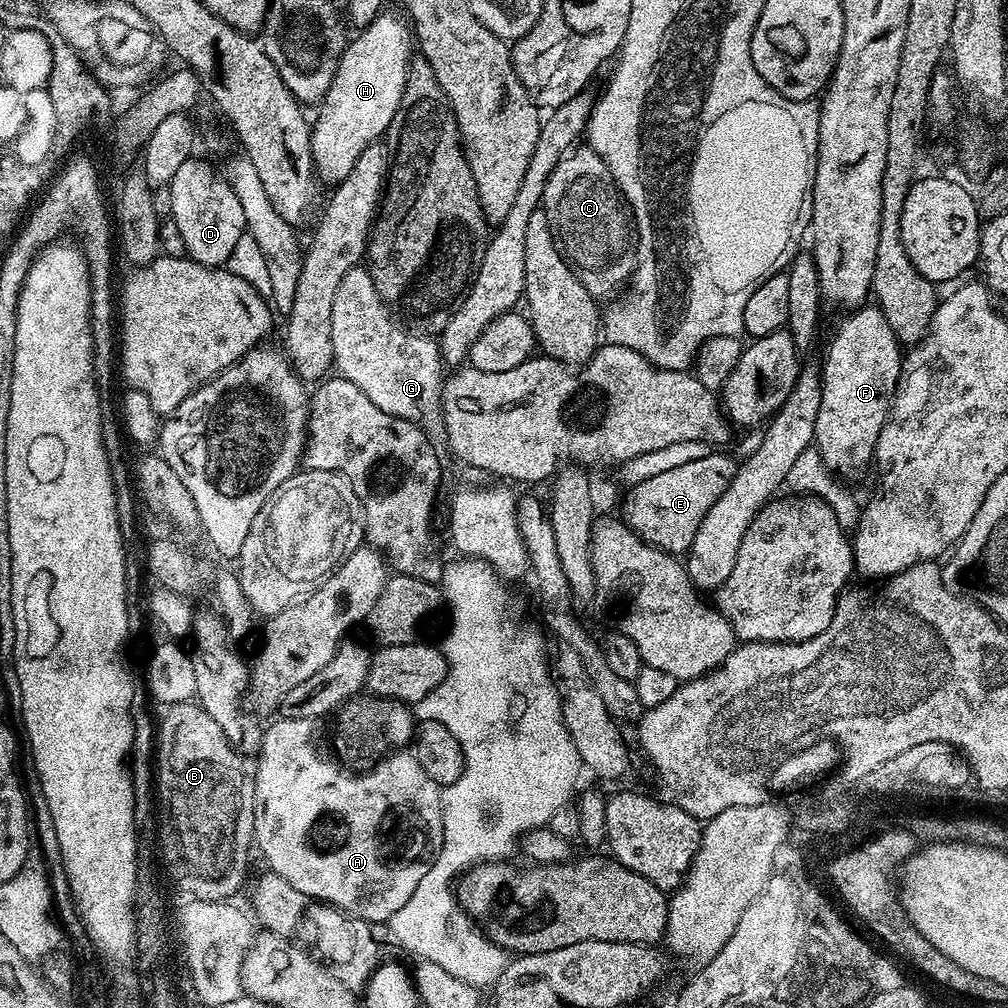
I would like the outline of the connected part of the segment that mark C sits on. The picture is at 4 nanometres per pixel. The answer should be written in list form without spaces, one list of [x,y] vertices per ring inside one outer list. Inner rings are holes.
[[[587,146],[573,147],[554,166],[554,170],[546,182],[542,207],[546,212],[546,217],[549,218],[550,234],[553,235],[554,240],[559,245],[565,260],[577,273],[597,272],[600,275],[594,277],[593,280],[590,278],[584,280],[586,290],[595,298],[601,298],[601,296],[615,297],[632,279],[634,213],[629,208],[628,203],[624,201],[620,187],[616,185],[616,180],[610,174],[604,159],[593,148]]]

